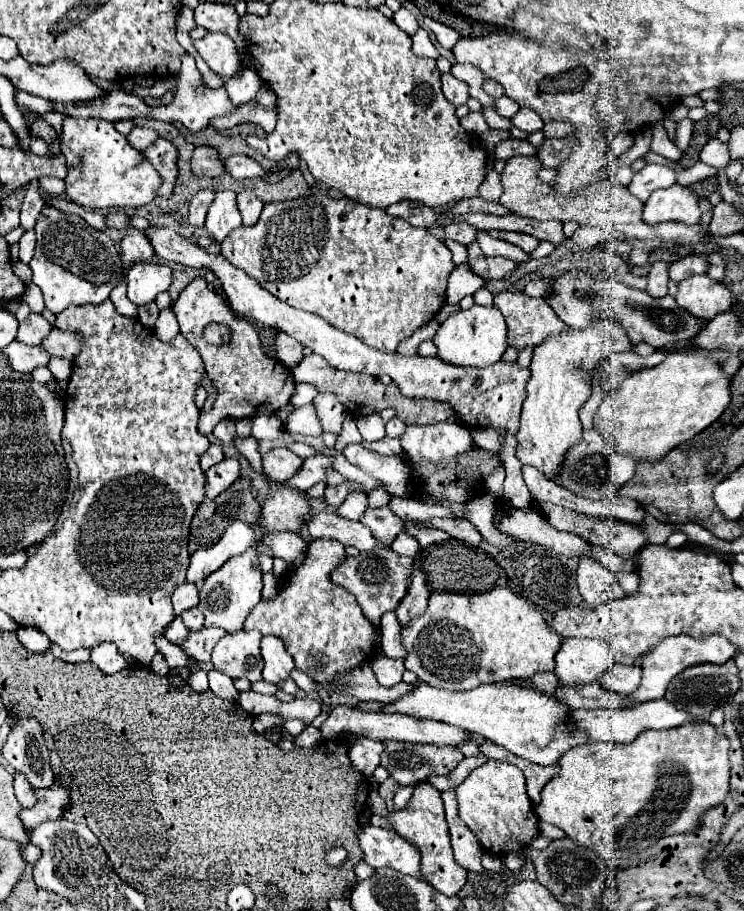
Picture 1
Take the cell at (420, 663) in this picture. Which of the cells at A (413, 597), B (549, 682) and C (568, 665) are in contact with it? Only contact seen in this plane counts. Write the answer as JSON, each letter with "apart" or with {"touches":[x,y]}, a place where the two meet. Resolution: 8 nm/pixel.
{"A":{"touches":[421,613]},"B":{"touches":[536,673]},"C":{"touches":[556,654]}}

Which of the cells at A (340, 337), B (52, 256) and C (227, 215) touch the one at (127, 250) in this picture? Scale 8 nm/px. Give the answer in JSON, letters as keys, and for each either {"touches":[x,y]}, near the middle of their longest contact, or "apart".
{"A":{"touches":[149,242]},"B":{"touches":[120,260]},"C":"apart"}

